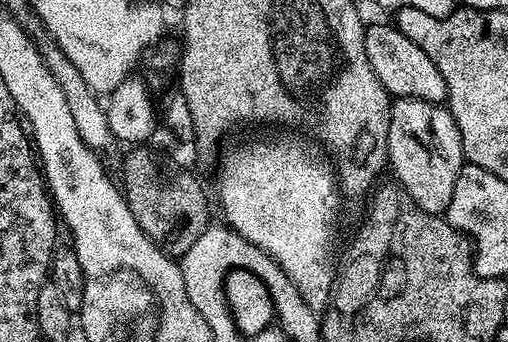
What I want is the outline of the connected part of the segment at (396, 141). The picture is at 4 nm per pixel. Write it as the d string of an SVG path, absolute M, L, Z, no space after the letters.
M409 97L392 101L388 128L388 165L396 172L395 180L399 188L408 193L410 199L422 207L422 211L447 214L450 195L454 195L454 183L465 163L460 132L444 105Z

